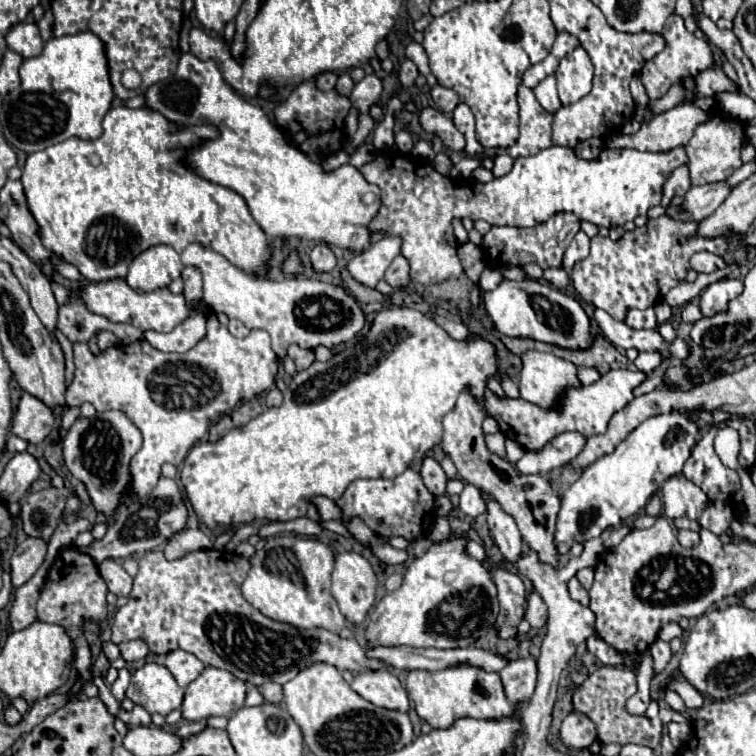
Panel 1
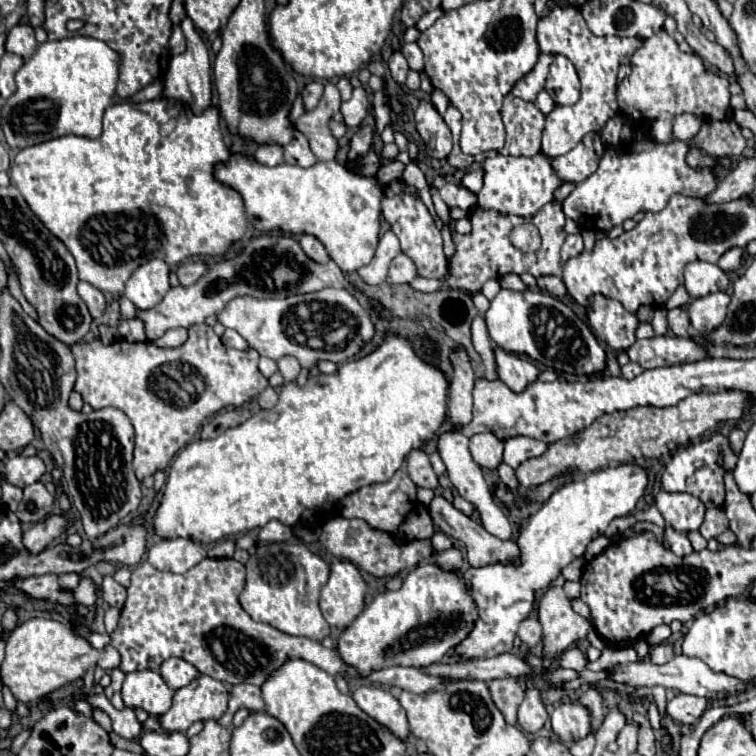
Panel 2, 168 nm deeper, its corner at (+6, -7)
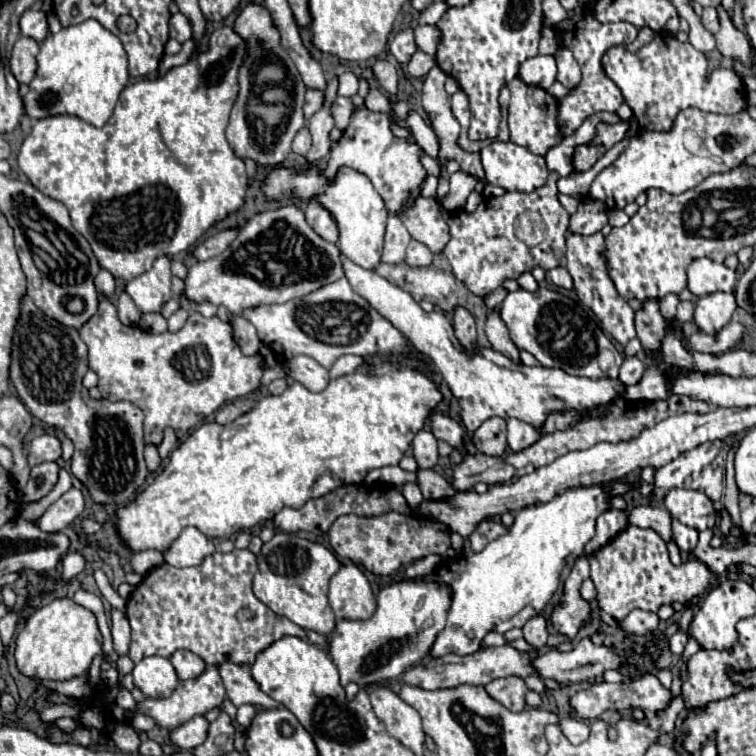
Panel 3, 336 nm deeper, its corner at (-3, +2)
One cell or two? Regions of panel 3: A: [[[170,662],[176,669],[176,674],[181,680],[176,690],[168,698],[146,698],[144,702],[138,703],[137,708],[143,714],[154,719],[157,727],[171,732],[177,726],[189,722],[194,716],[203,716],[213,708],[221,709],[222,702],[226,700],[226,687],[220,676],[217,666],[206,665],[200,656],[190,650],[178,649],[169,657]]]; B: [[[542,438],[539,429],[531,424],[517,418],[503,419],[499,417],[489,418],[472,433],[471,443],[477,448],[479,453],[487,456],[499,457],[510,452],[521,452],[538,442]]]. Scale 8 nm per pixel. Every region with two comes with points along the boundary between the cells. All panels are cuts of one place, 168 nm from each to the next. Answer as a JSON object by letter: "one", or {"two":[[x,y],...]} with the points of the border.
{"A":{"two":[[207,665],[195,677],[181,681]]},"B":{"two":[[507,419],[506,440],[509,450]]}}

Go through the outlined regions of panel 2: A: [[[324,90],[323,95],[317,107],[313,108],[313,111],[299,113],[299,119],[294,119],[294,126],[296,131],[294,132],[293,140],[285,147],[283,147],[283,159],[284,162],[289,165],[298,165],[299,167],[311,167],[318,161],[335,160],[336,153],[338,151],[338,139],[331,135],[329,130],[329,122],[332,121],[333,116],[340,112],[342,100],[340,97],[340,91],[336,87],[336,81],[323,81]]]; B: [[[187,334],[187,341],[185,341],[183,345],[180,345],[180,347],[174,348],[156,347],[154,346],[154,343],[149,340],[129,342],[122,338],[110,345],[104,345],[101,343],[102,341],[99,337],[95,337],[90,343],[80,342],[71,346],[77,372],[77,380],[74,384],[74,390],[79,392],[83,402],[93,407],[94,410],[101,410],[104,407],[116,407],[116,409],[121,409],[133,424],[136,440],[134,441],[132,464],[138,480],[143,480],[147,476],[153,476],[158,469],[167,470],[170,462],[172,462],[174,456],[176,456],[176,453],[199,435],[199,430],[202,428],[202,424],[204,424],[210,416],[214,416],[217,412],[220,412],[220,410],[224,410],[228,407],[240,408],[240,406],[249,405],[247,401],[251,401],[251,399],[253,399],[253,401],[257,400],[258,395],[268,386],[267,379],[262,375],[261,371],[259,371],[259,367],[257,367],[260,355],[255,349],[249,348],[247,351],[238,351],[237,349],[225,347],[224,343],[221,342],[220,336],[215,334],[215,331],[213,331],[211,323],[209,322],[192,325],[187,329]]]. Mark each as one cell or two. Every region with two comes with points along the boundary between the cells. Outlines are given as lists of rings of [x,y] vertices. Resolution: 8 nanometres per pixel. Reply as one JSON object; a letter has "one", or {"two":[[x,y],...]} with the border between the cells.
{"A":{"two":[[296,130],[304,136],[310,151],[318,160]]},"B":"one"}

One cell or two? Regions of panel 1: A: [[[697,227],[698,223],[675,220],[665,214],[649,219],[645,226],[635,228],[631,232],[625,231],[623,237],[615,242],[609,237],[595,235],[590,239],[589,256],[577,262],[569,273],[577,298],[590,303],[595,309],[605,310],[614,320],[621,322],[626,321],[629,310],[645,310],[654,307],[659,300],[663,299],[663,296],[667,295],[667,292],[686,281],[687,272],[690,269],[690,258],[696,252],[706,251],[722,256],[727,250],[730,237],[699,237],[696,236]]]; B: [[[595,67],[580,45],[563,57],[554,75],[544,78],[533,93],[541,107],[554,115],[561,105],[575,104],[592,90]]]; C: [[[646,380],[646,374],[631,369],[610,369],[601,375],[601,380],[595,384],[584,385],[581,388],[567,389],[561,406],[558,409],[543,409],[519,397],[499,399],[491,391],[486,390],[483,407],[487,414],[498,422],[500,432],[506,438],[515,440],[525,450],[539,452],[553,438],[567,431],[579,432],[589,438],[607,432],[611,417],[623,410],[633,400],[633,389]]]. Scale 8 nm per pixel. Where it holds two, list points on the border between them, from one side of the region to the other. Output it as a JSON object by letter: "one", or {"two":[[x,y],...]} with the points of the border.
{"A":"one","B":{"two":[[554,74],[558,98],[562,104]]},"C":"one"}

